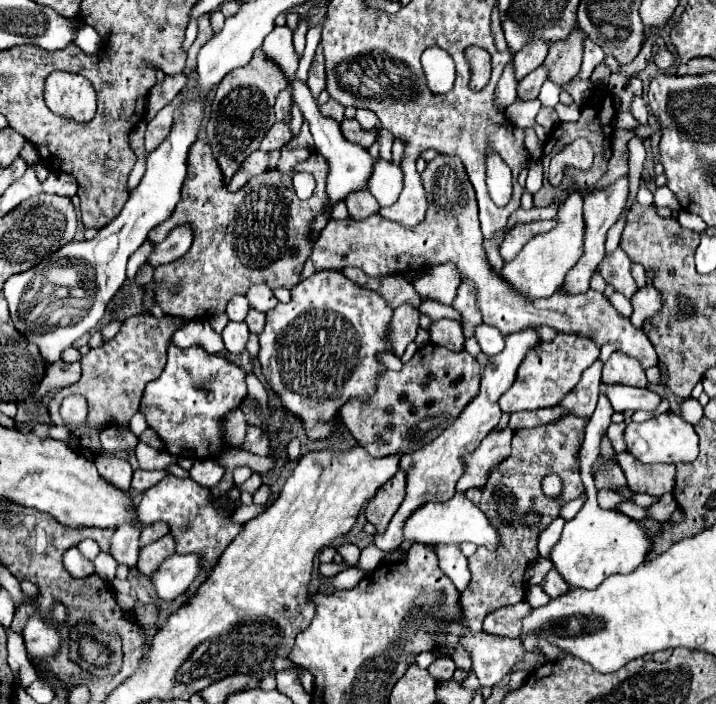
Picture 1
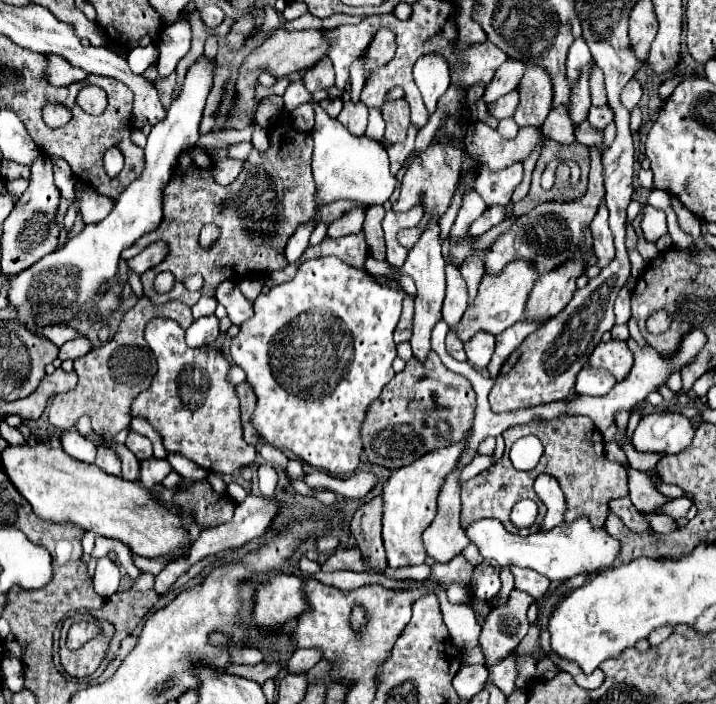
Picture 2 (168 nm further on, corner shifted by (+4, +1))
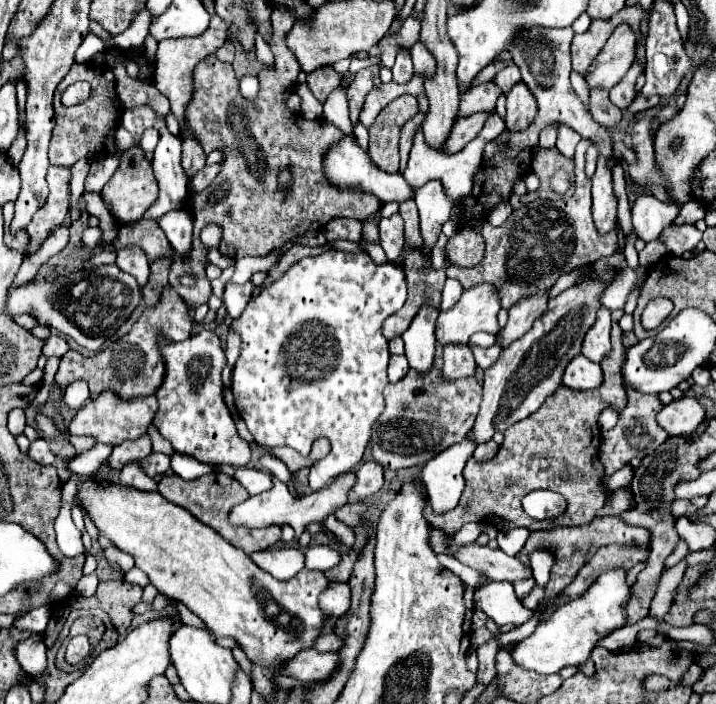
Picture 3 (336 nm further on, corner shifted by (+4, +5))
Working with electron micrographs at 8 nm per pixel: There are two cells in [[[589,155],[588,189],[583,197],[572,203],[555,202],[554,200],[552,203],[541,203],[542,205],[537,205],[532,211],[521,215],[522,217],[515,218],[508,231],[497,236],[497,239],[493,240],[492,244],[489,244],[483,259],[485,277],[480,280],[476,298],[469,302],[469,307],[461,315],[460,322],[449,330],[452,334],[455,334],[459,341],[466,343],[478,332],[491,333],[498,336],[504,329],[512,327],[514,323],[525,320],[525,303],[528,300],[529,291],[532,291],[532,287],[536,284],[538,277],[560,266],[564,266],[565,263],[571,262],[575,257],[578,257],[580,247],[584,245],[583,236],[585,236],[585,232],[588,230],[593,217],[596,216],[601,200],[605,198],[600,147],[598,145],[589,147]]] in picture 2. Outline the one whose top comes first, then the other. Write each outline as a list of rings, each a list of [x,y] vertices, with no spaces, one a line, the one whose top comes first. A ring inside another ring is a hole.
[[[589,147],[589,155],[590,169],[585,195],[572,203],[554,200],[552,203],[541,203],[542,205],[537,205],[532,211],[521,215],[522,217],[515,218],[508,231],[489,244],[483,259],[485,275],[499,274],[508,263],[523,261],[529,262],[537,275],[541,276],[578,257],[580,247],[584,245],[583,236],[596,216],[601,200],[605,198],[600,147]]]
[[[510,262],[501,273],[496,275],[485,275],[477,287],[476,298],[469,302],[469,307],[461,315],[460,322],[449,330],[455,334],[459,341],[466,343],[478,332],[491,333],[498,336],[504,329],[512,327],[514,323],[524,318],[525,303],[528,300],[529,291],[536,284],[536,270],[529,262]]]

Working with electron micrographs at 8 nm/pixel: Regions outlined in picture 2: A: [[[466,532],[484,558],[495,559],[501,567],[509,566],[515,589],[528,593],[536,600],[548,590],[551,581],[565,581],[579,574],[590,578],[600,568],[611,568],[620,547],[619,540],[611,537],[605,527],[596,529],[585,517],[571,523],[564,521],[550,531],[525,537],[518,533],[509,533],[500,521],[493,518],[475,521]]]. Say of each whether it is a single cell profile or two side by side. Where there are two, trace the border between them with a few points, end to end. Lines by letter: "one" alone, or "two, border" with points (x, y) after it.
A: two, border (508, 565), (532, 568), (550, 581)

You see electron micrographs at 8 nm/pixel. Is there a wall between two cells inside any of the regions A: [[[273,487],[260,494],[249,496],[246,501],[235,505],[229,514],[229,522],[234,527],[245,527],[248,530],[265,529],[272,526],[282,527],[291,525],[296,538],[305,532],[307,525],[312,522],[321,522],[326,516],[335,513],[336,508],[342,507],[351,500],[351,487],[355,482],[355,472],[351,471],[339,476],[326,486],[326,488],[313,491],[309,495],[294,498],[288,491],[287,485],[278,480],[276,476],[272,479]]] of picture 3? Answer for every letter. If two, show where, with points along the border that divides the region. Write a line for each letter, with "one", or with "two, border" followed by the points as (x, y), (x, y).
A: one

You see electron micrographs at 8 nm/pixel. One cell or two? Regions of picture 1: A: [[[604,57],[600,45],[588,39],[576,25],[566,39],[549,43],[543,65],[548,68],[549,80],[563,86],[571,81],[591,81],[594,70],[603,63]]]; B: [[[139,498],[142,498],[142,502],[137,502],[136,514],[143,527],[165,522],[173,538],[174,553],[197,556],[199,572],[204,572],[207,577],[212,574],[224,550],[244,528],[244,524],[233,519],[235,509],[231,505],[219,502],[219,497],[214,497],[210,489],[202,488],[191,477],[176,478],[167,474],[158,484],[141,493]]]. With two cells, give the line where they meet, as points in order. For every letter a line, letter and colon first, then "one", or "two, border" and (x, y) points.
A: two, border (587, 38), (584, 41), (580, 67), (573, 80)
B: one

